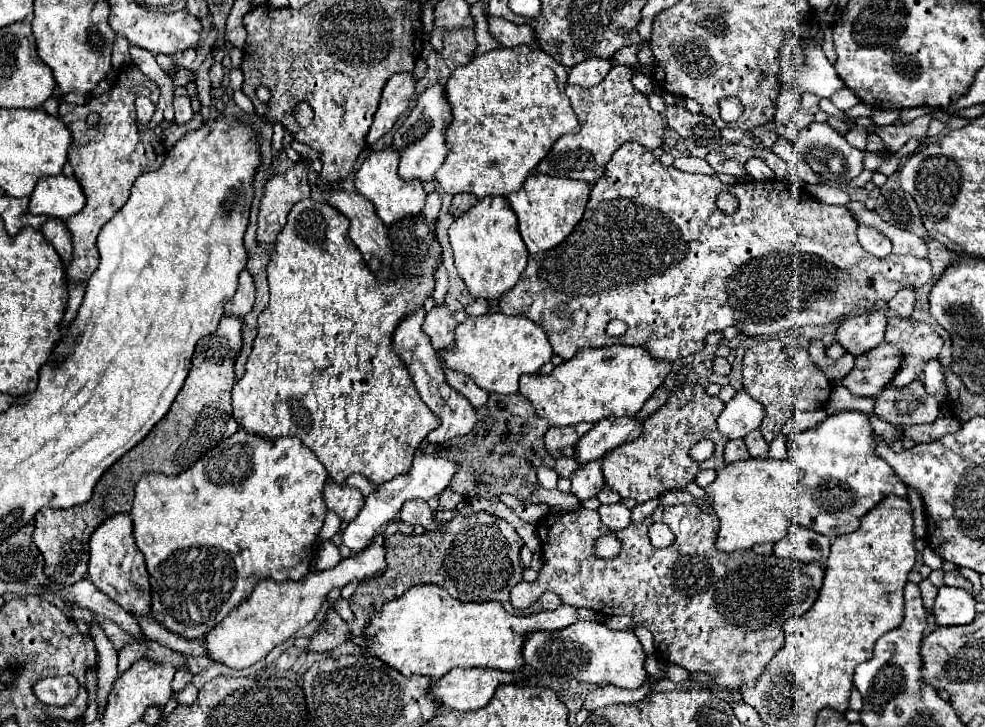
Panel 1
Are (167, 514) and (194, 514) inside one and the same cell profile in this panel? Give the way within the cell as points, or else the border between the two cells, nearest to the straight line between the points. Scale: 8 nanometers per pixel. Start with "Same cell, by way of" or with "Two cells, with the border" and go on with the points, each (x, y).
Same cell, by way of (180, 517)

